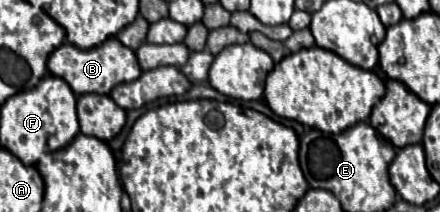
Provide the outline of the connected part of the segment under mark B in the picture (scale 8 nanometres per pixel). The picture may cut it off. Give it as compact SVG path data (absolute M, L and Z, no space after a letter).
M115 37L107 39L105 43L101 43L99 47L93 47L93 49L79 49L65 41L49 55L47 67L53 75L65 79L75 95L83 95L83 93L107 95L115 85L127 83L141 75L137 55L129 47L119 43L119 39L115 39Z

